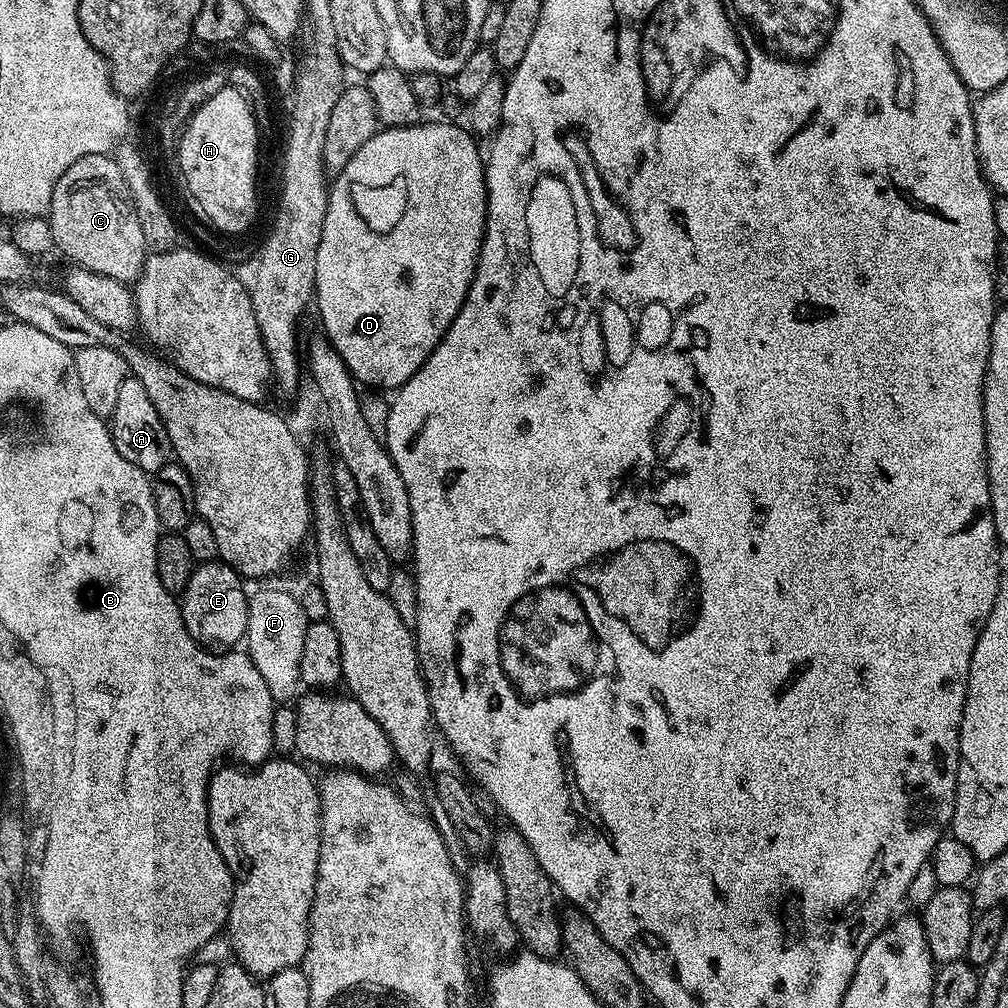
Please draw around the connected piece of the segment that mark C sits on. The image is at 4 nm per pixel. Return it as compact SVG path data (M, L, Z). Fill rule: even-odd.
M86 154L86 158L78 158L78 162L74 162L74 166L70 166L62 178L58 178L46 219L53 232L55 251L60 251L66 259L72 260L68 262L75 267L94 270L94 274L104 274L106 278L125 282L134 282L140 277L149 247L142 238L142 226L138 222L138 214L132 205L120 167L111 155Z

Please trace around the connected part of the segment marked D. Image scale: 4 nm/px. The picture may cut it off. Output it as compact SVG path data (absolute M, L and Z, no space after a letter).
M421 122L419 124L411 124L410 126L402 126L401 128L381 127L364 145L362 145L361 149L350 158L350 162L346 164L345 168L341 170L341 172L335 173L334 179L330 184L328 205L326 206L326 218L322 226L321 244L318 246L317 250L316 283L314 285L314 291L316 291L316 308L320 311L320 324L324 327L321 328L323 335L327 336L330 343L334 346L334 350L338 350L342 362L346 362L348 373L352 375L353 380L359 382L361 385L369 384L369 386L372 387L369 389L372 390L384 390L380 388L395 390L401 388L403 384L423 366L428 355L436 349L438 342L444 337L446 330L454 322L456 315L460 313L460 307L464 305L464 299L470 290L472 279L476 277L476 264L480 260L480 247L484 241L484 224L488 221L488 187L484 181L486 160L482 155L482 148L480 152L479 146L476 145L476 143L478 143L477 137L473 135L467 127L464 127L465 129L459 128L460 124L456 122L439 123L440 124L427 124L427 122Z

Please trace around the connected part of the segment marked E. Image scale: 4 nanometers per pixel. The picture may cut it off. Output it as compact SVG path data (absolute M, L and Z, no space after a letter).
M219 559L200 562L193 567L190 582L186 582L186 590L179 597L178 603L182 618L186 622L186 630L190 630L190 634L199 644L202 646L221 644L219 646L221 649L228 650L233 646L239 645L245 639L249 593L244 592L243 583L245 584L245 581L240 573L234 571L231 566L221 562Z

